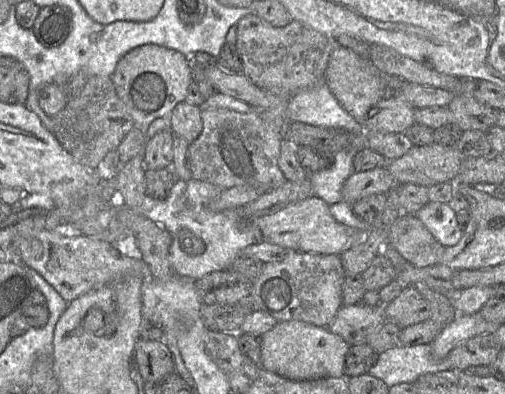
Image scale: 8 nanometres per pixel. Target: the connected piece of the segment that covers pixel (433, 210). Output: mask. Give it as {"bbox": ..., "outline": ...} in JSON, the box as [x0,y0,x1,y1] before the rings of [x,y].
{"bbox":[414,202,463,247],"outline":[[[428,202],[414,214],[444,247],[456,245],[463,234],[456,212],[447,203]]]}

